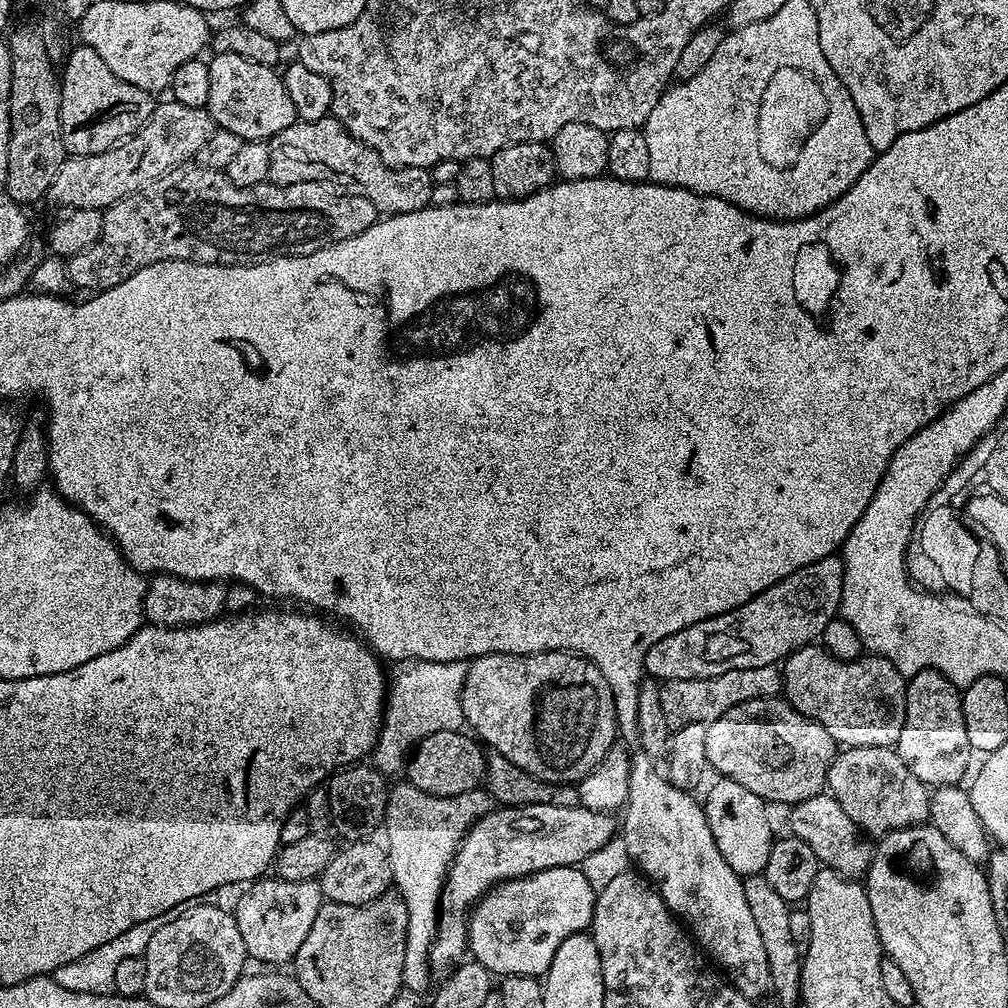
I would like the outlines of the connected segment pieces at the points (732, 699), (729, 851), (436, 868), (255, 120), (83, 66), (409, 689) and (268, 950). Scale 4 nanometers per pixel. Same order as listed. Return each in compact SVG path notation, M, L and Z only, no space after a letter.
M777 665L750 666L746 670L726 670L714 678L694 678L693 680L666 680L660 684L662 714L666 714L669 729L675 730L688 723L713 724L726 710L742 702L758 698L780 696L784 686L781 669Z
M716 778L709 786L708 793L702 796L702 807L710 826L710 834L714 834L718 854L726 858L726 866L730 866L730 870L742 878L761 875L770 859L774 843L772 820L768 817L770 808L766 801L758 798L758 794L746 790L746 786L738 786L738 782Z
M407 782L393 783L389 787L382 833L395 891L400 893L402 902L406 904L406 956L402 962L402 978L403 987L412 992L427 993L428 983L434 979L428 955L440 917L440 892L444 888L452 856L464 833L493 808L494 801L483 787L453 796L431 796Z
M215 54L211 59L207 61L210 70L210 98L207 110L216 128L230 130L230 134L238 134L238 138L243 141L267 142L274 134L286 130L286 126L296 123L296 111L290 103L290 94L286 94L283 75L273 65L250 62L250 58L238 58L238 54Z
M77 46L67 53L60 81L60 125L68 156L89 156L110 150L133 136L151 118L157 101L153 93L122 82L92 48Z
M397 660L390 668L390 687L386 692L384 706L384 723L380 725L380 737L370 753L371 763L385 778L401 775L405 767L405 757L420 743L422 738L430 734L438 734L438 730L457 730L464 724L462 714L462 686L466 682L469 661L455 660L454 662L430 662L429 660Z
M261 878L251 881L236 900L234 915L238 934L242 934L244 951L249 957L261 960L264 966L280 966L295 961L299 947L306 942L314 918L318 918L320 905L325 903L316 880L286 882L279 878Z

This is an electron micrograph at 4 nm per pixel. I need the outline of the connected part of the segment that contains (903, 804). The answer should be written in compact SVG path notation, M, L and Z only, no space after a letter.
M858 746L837 751L828 771L826 788L861 832L876 838L894 830L913 828L930 817L932 792L910 774L895 747Z

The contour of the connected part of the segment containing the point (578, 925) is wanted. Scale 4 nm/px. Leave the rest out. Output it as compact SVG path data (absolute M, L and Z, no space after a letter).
M554 866L550 870L538 870L529 876L503 880L471 905L468 914L467 951L471 959L486 966L486 970L497 977L543 977L550 962L554 962L554 954L558 954L558 946L562 946L566 938L591 929L596 893L597 889L592 888L580 866Z

